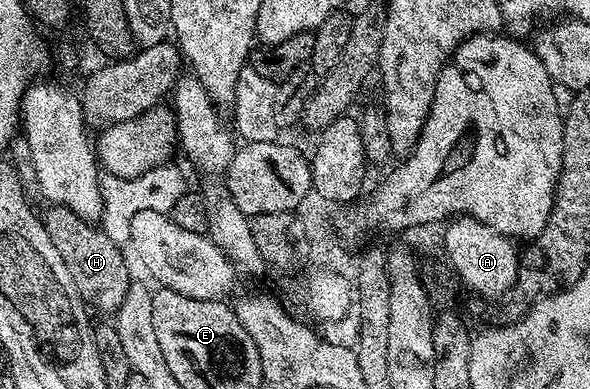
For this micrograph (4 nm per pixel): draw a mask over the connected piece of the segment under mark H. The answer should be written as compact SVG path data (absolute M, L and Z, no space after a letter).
M54 204L43 212L43 223L47 230L47 238L55 242L55 250L63 258L67 266L67 274L77 287L77 294L90 309L98 308L101 312L116 313L117 307L125 301L125 295L131 283L129 268L125 265L122 245L117 244L106 234L104 228L96 223L79 218L75 210L67 210L67 206Z

